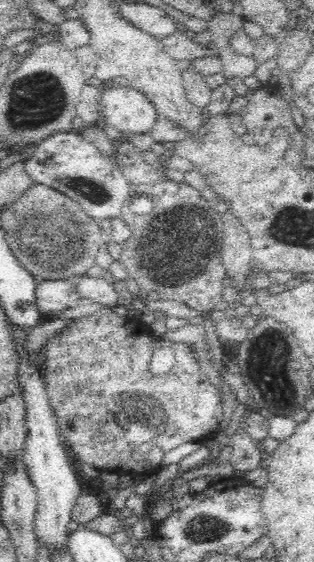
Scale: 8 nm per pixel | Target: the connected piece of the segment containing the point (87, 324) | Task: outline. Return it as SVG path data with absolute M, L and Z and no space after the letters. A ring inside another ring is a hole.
M103 307L91 316L75 320L51 337L43 346L42 371L60 434L68 440L75 460L82 465L90 464L99 470L118 473L123 478L131 475L151 478L166 452L184 442L214 438L225 413L222 393L217 392L208 376L200 371L188 345L167 339L156 340L146 324L134 316L120 318L110 307ZM163 354L174 359L174 366L169 366L170 369L160 376L148 376L150 357ZM108 378L114 378L112 398L126 398L122 394L132 396L138 392L158 400L166 412L166 432L148 442L144 442L144 438L140 438L140 444L128 442L124 428L130 428L130 434L136 430L130 424L118 426L118 421L114 422L106 412L102 412L102 405L110 400L104 384ZM68 388L77 388L79 394L68 395Z

